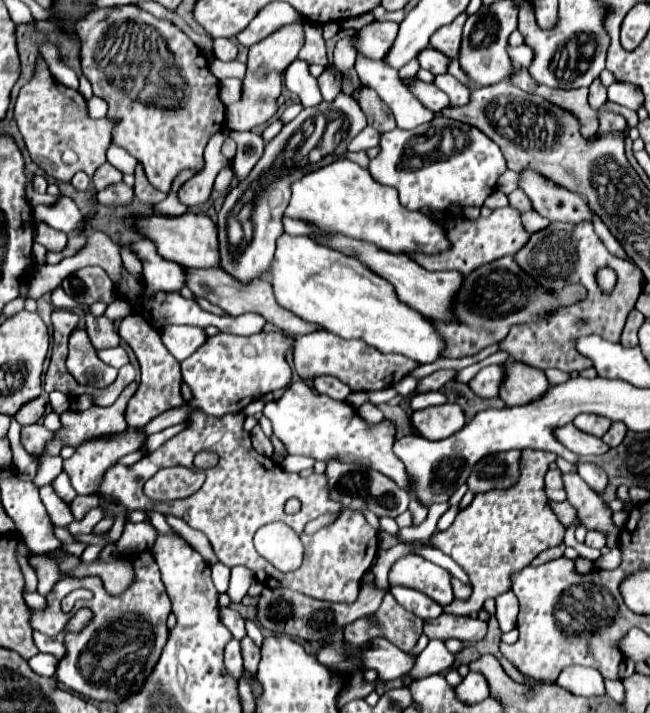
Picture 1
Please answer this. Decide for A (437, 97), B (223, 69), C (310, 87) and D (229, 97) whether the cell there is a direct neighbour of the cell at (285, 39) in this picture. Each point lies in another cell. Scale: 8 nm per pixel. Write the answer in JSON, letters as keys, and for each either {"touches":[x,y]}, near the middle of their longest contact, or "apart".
{"A":"apart","B":{"touches":[245,72]},"C":{"touches":[284,72]},"D":{"touches":[239,95]}}

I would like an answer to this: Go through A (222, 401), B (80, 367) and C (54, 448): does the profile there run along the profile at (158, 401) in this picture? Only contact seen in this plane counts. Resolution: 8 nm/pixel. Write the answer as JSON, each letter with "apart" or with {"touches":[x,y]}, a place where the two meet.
{"A":{"touches":[165,411]},"B":"apart","C":{"touches":[128,404]}}

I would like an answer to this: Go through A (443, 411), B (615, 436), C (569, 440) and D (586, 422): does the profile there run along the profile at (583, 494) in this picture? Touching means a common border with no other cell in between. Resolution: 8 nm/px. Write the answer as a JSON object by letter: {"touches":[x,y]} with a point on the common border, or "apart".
{"A":"apart","B":"apart","C":"apart","D":"apart"}

